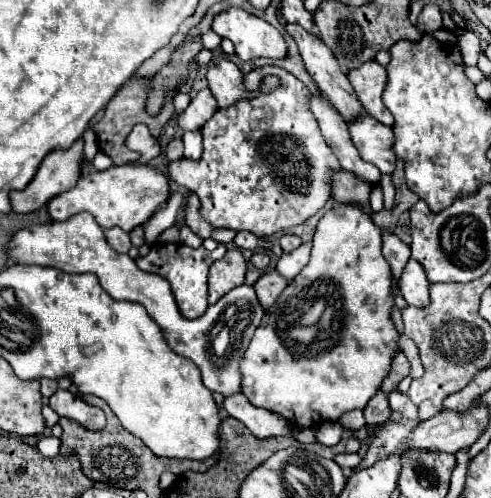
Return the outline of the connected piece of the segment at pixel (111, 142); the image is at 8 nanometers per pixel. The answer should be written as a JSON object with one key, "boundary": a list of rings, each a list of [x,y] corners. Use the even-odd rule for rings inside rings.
{"boundary":[[[133,77],[133,79],[129,79],[129,83],[123,85],[123,87],[117,91],[117,95],[109,101],[109,105],[105,107],[105,117],[93,127],[95,133],[97,133],[99,149],[101,149],[105,155],[109,155],[109,157],[113,159],[115,165],[125,165],[127,161],[135,161],[135,159],[141,157],[139,153],[127,149],[127,145],[125,145],[125,139],[127,139],[127,135],[131,133],[133,125],[137,125],[137,123],[145,123],[145,125],[151,129],[151,135],[153,135],[153,137],[159,137],[163,125],[165,125],[165,123],[173,117],[173,113],[175,113],[173,99],[175,99],[175,95],[179,93],[177,89],[167,91],[167,95],[165,95],[165,103],[163,103],[163,107],[161,107],[161,111],[159,111],[157,115],[149,115],[147,109],[145,109],[145,105],[147,105],[147,97],[149,97],[151,91],[153,91],[153,79],[145,79],[145,77]]]}

